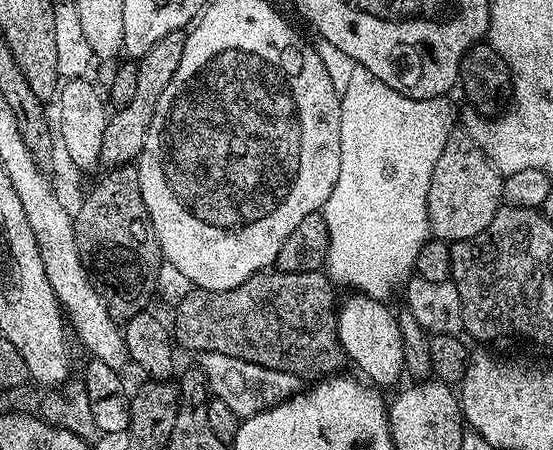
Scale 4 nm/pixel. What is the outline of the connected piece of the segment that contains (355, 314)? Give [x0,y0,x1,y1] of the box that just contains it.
[335,295,405,389]

